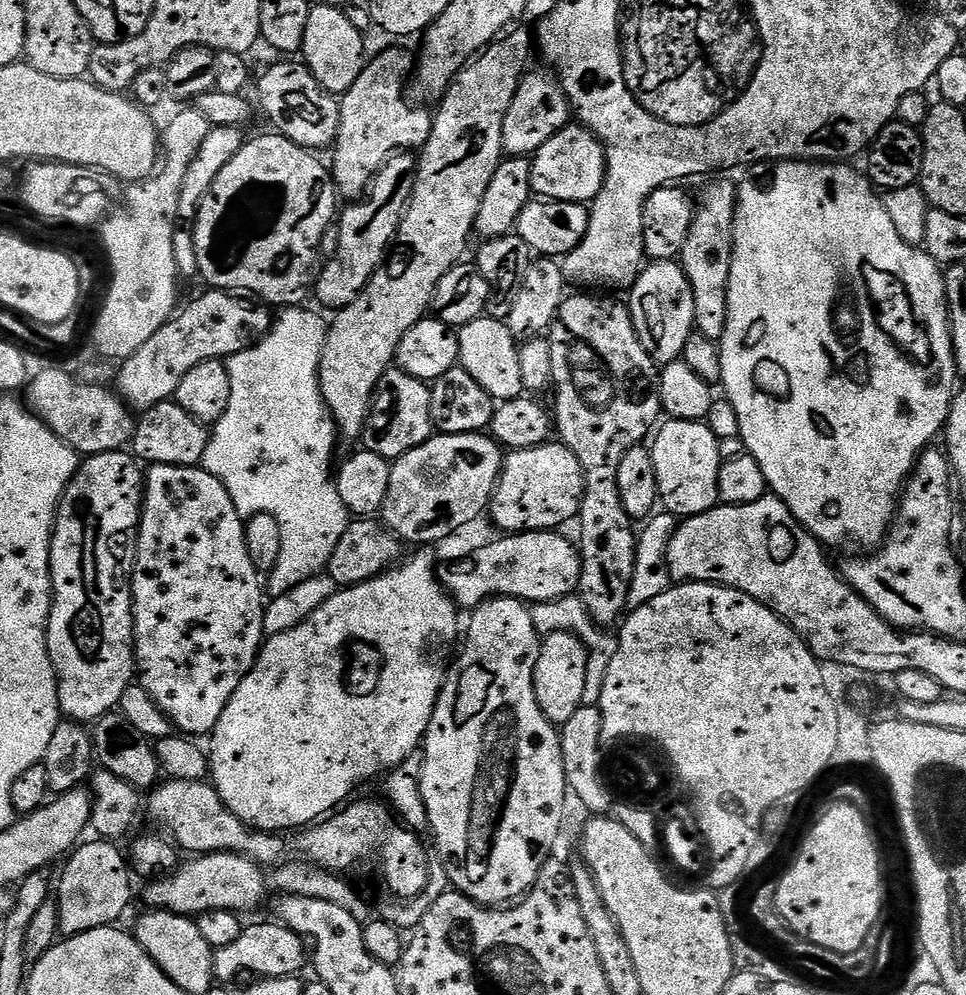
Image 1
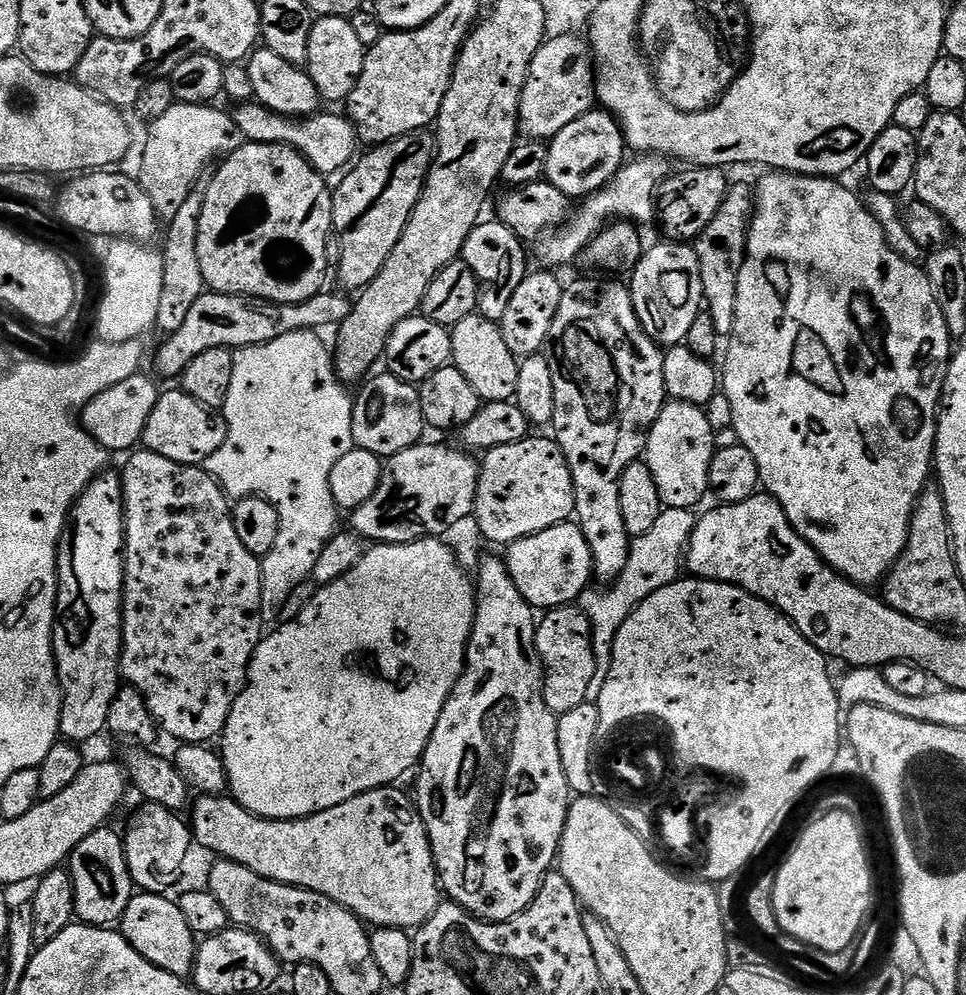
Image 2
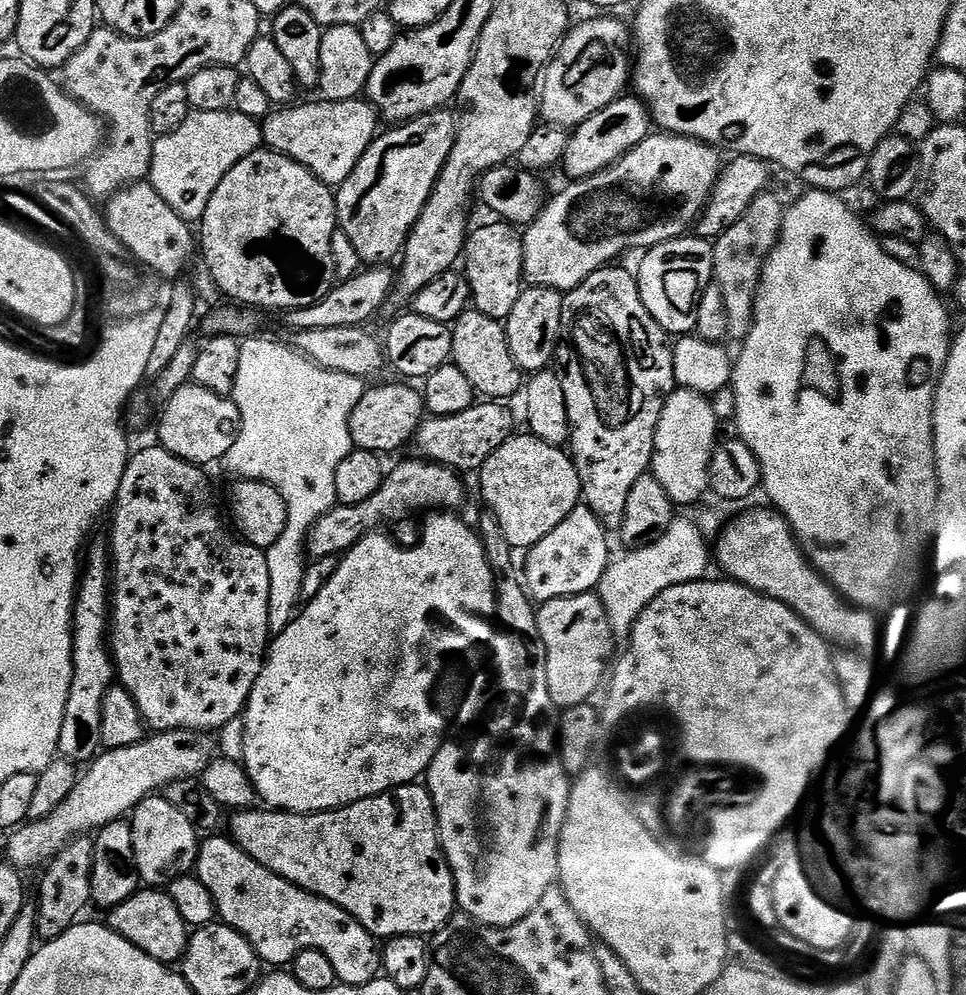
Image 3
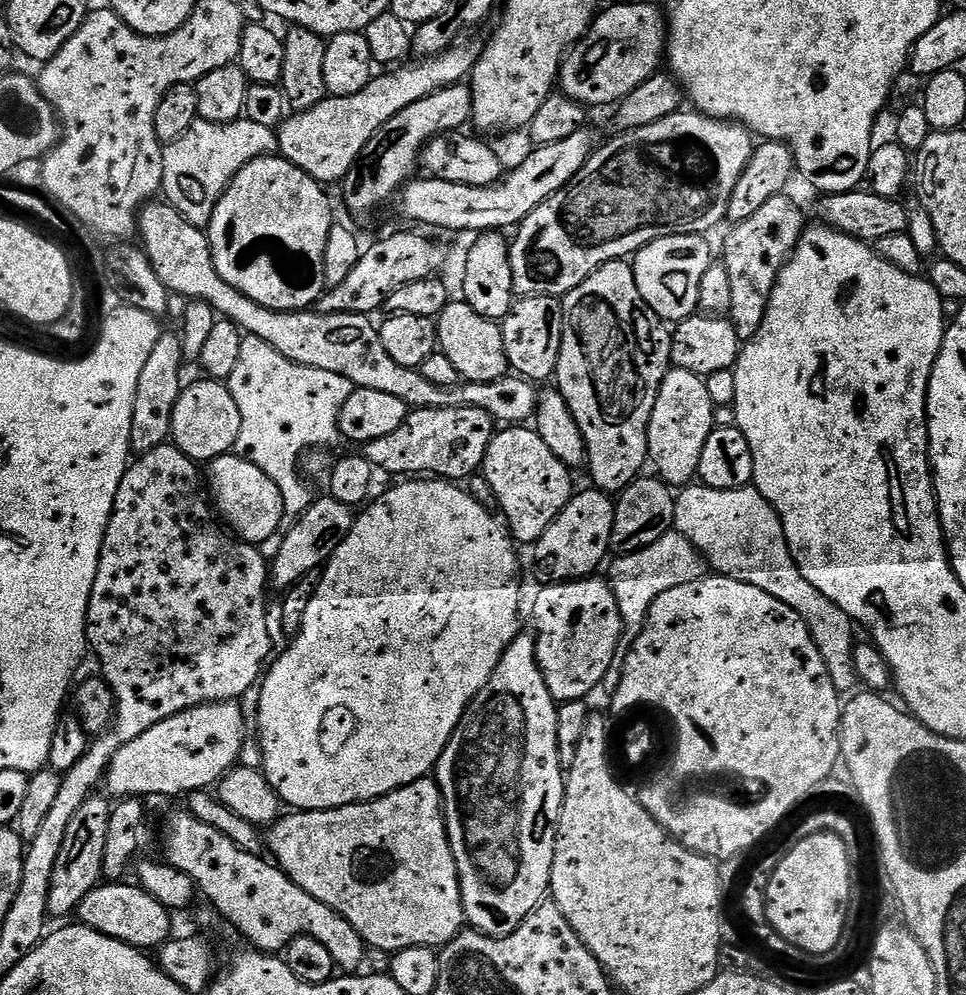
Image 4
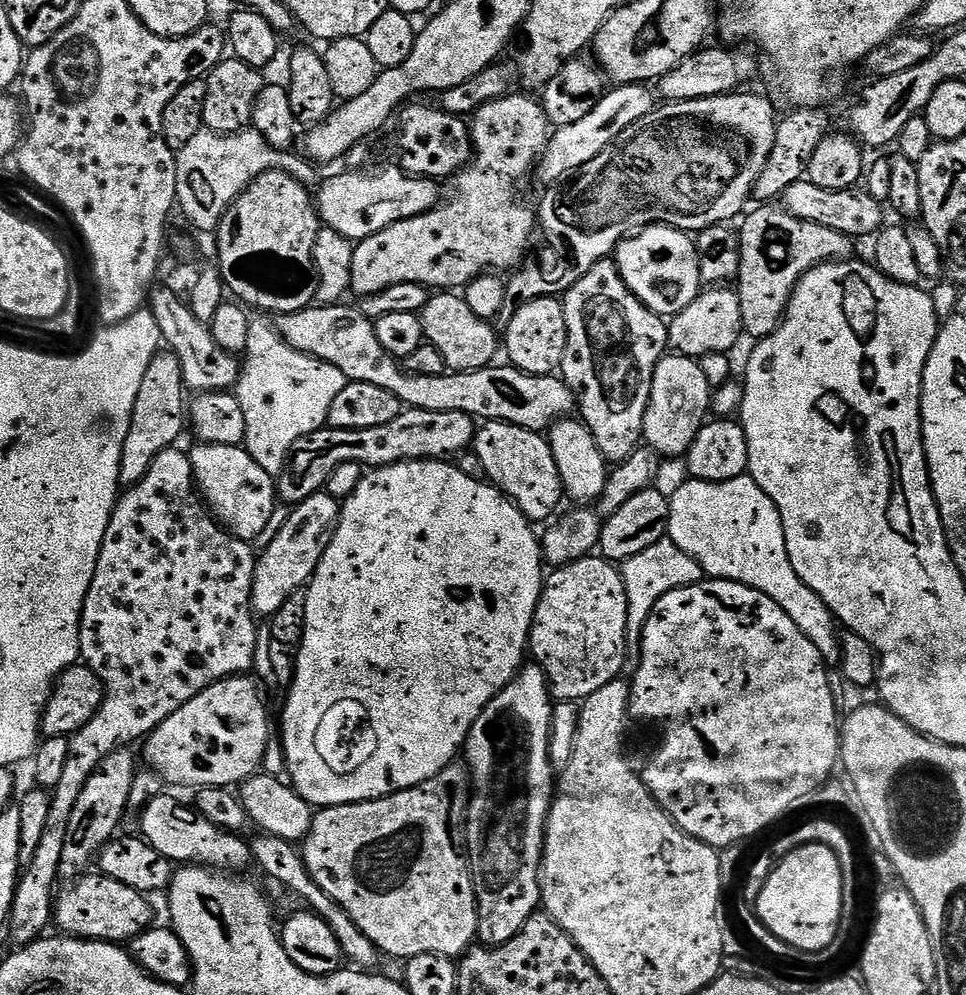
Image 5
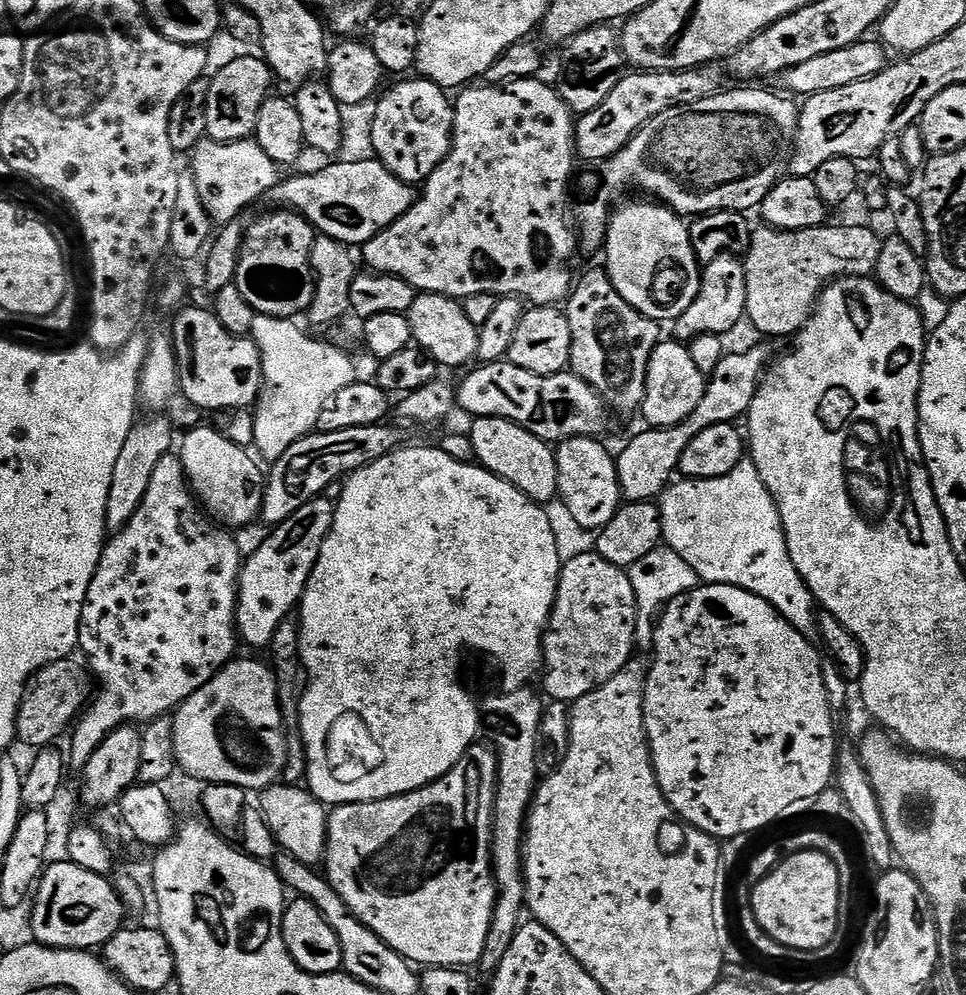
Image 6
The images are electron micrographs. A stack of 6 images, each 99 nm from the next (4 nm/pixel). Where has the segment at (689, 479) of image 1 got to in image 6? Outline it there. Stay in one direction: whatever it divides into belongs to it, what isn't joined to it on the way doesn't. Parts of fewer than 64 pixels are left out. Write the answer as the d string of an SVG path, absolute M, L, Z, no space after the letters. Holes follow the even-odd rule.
M668 338L657 344L648 360L646 394L639 406L639 411L644 412L645 425L669 428L675 424L682 424L686 418L690 418L690 414L694 414L698 402L702 402L705 383L705 373L700 372L698 366L694 366L694 358L690 358L683 343Z

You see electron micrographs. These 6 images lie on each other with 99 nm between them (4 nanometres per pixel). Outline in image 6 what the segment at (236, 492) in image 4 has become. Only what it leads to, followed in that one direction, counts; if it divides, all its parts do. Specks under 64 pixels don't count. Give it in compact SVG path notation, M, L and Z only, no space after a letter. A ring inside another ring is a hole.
M196 428L185 434L181 444L179 441L178 455L184 473L188 475L191 491L198 497L209 517L229 529L237 530L261 515L266 472L259 468L261 465L257 457L249 449L230 442L228 435L221 429L219 432L216 428Z

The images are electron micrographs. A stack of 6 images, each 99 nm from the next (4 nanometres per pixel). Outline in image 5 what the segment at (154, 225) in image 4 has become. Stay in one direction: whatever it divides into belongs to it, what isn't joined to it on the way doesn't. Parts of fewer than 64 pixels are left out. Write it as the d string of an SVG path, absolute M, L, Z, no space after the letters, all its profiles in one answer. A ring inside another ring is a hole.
M341 302L285 312L275 317L274 327L294 350L338 366L349 382L370 382L370 386L382 386L382 390L390 390L400 399L401 405L408 408L461 412L480 422L501 420L538 433L543 433L557 420L571 417L577 411L576 395L556 374L532 376L511 366L489 366L473 372L449 371L442 376L411 376L404 371L397 357L382 350L375 323L366 319L359 307L347 308L346 305Z

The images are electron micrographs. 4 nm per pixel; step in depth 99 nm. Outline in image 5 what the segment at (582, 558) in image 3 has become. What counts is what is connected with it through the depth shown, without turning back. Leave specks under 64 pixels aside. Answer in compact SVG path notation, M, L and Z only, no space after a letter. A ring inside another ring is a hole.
M641 446L636 449L636 453L630 459L623 460L620 465L613 467L606 482L606 490L600 496L600 499L596 501L594 507L573 507L571 509L573 512L569 516L562 517L563 515L561 515L551 525L553 528L548 533L543 533L542 551L545 565L557 569L564 564L581 560L583 556L593 555L600 543L602 518L613 516L623 504L630 502L630 498L634 498L634 494L653 487L657 483L656 471L659 470L660 464L662 464L661 457L657 456L651 448Z

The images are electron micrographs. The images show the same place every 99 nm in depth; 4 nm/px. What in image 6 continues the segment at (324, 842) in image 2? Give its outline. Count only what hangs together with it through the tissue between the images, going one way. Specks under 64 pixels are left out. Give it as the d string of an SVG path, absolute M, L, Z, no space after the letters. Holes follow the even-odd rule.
M480 742L473 744L465 756L441 780L427 784L424 788L365 804L337 804L328 812L328 845L324 847L322 861L322 868L328 881L334 886L334 890L338 890L342 902L350 906L352 913L367 928L374 930L374 934L378 934L378 938L382 938L382 942L386 942L390 950L394 950L404 960L416 966L468 970L479 965L486 950L486 938L490 934L496 910L496 876L492 873L492 802L494 785L500 775L500 762L495 748L491 746L483 748L482 744Z

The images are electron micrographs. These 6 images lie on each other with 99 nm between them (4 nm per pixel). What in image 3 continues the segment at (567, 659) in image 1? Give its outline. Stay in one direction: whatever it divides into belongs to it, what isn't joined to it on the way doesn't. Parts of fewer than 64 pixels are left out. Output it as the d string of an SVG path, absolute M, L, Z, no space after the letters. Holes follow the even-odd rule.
M590 591L545 600L536 608L536 625L546 650L546 686L550 690L552 703L560 710L589 703L599 688L601 691L606 680L606 669L613 659L614 637L610 630L610 618L599 595Z

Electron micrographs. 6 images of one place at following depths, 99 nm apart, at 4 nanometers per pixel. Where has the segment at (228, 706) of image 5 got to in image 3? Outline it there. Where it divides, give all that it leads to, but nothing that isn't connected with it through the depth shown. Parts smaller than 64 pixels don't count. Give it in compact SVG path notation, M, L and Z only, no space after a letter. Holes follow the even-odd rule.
M177 728L175 732L156 732L134 746L101 751L83 769L66 802L46 818L25 823L9 835L12 837L8 840L8 863L17 870L39 869L76 837L95 833L110 822L125 819L144 799L157 795L170 782L199 777L217 755L212 739L207 732Z

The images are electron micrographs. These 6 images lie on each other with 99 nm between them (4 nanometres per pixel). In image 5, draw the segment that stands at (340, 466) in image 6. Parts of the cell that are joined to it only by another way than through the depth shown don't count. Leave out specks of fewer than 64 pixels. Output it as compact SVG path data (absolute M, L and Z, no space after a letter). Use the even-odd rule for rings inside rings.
M408 408L401 411L394 422L374 426L370 430L338 430L327 426L302 438L288 453L284 469L276 480L279 499L288 506L301 504L327 485L330 474L346 462L354 462L365 469L388 468L403 460L443 460L455 458L469 451L476 439L478 424L473 417L461 412L435 412Z

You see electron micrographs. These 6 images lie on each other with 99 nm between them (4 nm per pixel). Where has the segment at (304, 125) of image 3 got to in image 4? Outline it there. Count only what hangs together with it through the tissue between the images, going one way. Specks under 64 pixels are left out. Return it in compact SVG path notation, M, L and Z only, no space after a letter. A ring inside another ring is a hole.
M461 38L450 45L446 51L440 52L436 56L417 59L415 61L417 64L405 63L395 70L385 71L388 72L385 76L377 75L365 88L358 90L358 94L328 96L322 102L318 102L318 106L310 106L310 110L293 111L278 129L279 155L294 166L301 168L306 174L310 174L310 178L319 180L325 185L331 186L335 180L336 183L343 181L349 170L356 165L356 160L362 154L366 142L370 142L370 138L374 138L374 134L379 128L386 126L386 122L390 122L390 118L394 118L394 114L406 110L406 106L414 106L414 102L426 98L438 90L448 88L451 84L467 81L472 75L473 66L478 62L480 49L479 43L475 44L472 40Z

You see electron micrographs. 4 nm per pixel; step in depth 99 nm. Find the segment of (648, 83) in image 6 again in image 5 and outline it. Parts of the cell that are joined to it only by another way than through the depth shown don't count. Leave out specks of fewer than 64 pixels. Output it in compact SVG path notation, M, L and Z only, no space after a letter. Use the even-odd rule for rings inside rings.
M647 83L622 84L613 87L605 91L598 106L594 106L594 110L586 114L586 118L570 126L555 129L551 133L544 155L540 157L540 162L534 169L535 179L538 178L542 183L548 184L544 186L556 186L565 178L579 172L582 166L586 166L586 162L598 158L598 154L602 154L602 150L606 150L606 146L610 146L610 142L614 142L614 138L618 138L622 130L638 122L638 118L646 118L646 114L650 114L653 108L657 107L657 97L654 92L652 97L652 92L648 88L651 87Z

